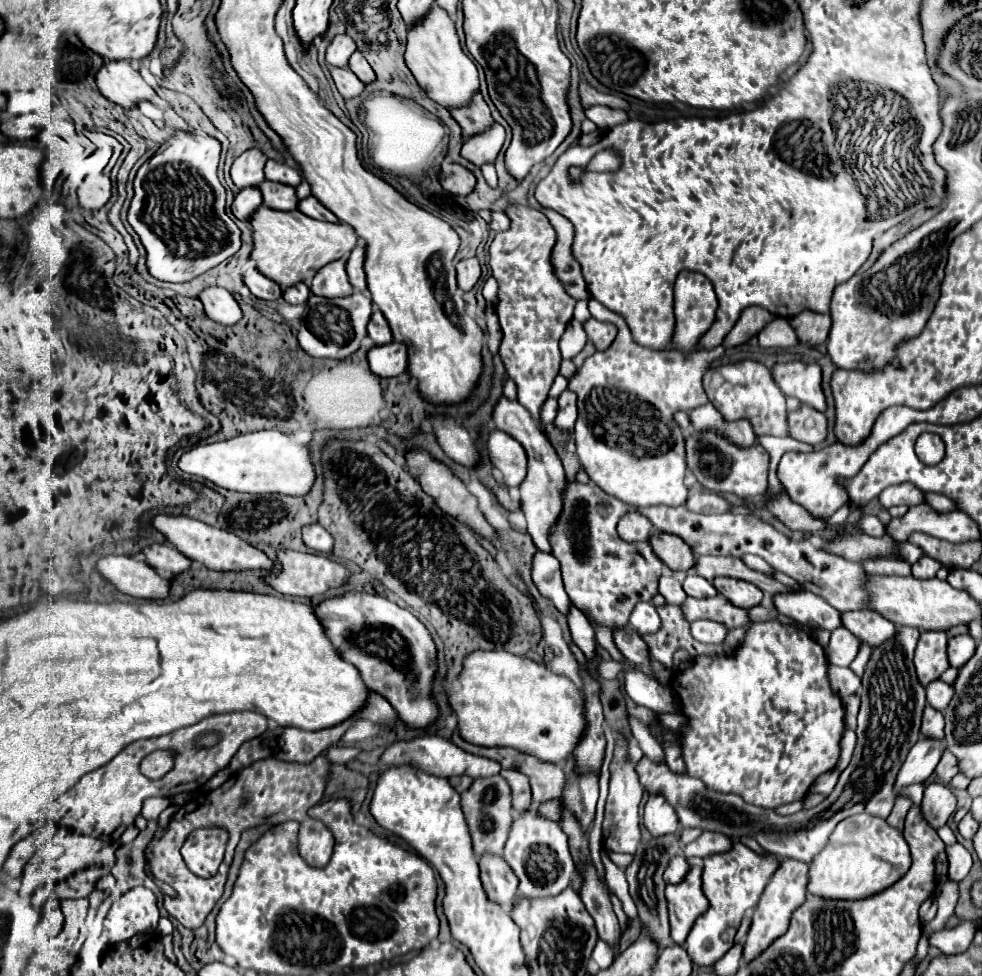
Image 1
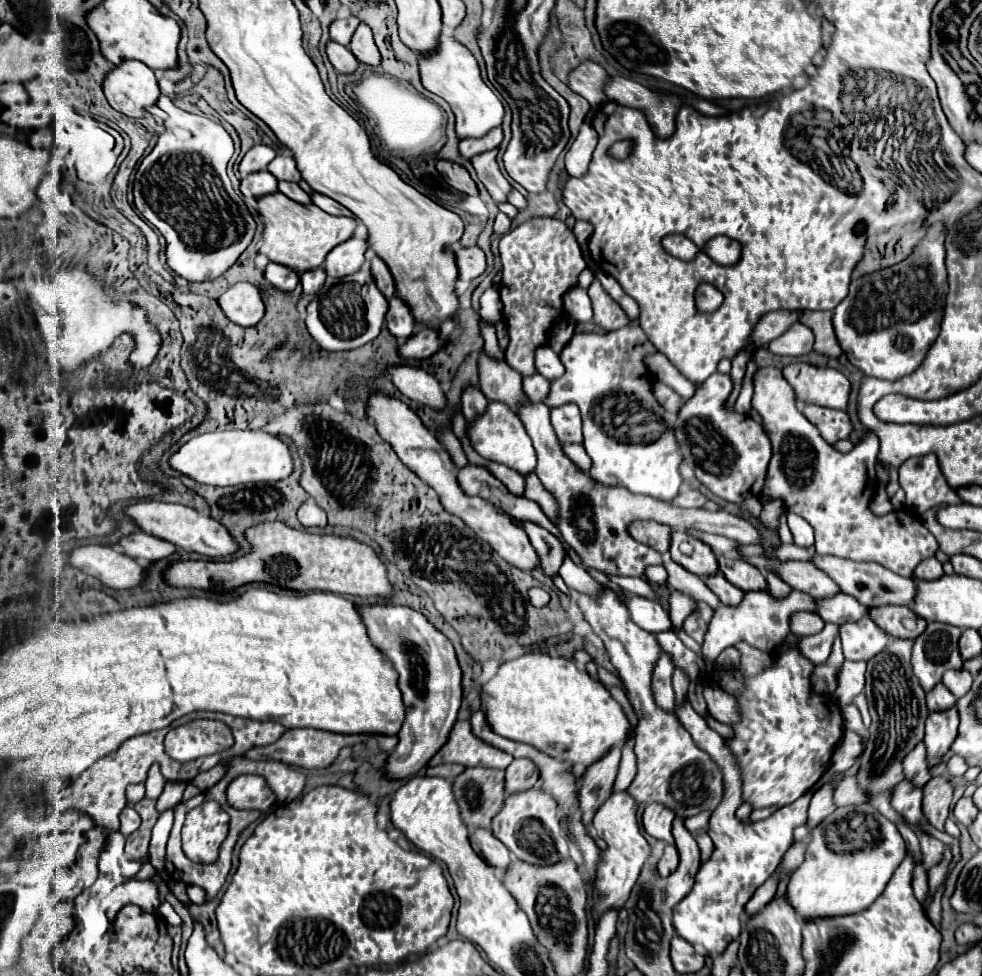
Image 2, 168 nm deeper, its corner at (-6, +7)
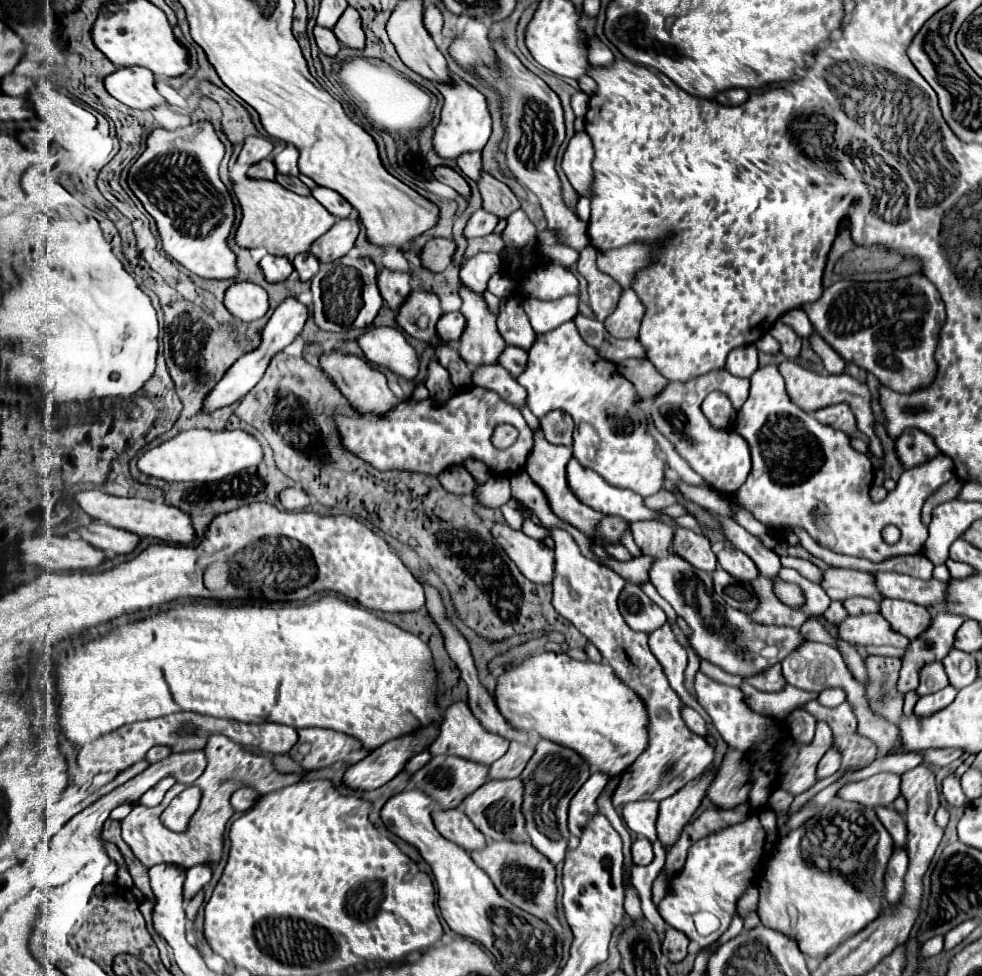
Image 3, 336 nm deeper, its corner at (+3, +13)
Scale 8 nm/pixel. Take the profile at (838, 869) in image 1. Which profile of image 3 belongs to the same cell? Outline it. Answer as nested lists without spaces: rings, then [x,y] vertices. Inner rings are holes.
[[[833,799],[819,811],[819,815],[813,815],[805,827],[799,827],[783,837],[767,859],[759,877],[757,913],[761,923],[795,937],[801,951],[809,957],[829,955],[845,937],[861,931],[879,915],[885,887],[883,873],[891,853],[893,839],[871,807]]]

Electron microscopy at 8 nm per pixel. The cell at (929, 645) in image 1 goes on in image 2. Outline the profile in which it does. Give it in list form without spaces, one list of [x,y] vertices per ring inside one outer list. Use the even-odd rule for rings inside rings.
[[[928,623],[926,631],[914,641],[912,667],[920,687],[928,693],[948,669],[962,669],[958,651],[960,629],[946,623]]]

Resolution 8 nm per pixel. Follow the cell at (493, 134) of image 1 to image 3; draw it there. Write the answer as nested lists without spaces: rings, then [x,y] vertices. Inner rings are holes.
[[[481,169],[481,179],[477,181],[477,187],[483,197],[483,209],[497,217],[509,217],[515,209],[521,207],[515,193],[503,183],[497,181],[493,175]]]

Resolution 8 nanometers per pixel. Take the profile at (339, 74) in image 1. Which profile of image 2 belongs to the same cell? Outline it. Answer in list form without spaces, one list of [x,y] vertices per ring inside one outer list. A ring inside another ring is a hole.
[[[332,39],[326,45],[326,53],[328,53],[328,59],[338,73],[354,73],[354,69],[358,67],[354,53],[348,47],[344,47]]]

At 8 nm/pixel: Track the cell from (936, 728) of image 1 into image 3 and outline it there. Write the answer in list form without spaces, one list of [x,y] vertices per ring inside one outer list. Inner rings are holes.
[[[929,663],[921,669],[921,683],[917,687],[917,695],[919,697],[931,695],[935,691],[941,691],[947,685],[949,685],[949,681],[947,681],[947,675],[943,671],[943,665],[941,663]]]

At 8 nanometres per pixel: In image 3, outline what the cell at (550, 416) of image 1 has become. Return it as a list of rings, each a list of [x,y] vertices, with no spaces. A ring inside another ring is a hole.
[[[505,347],[505,351],[499,357],[499,365],[505,367],[513,377],[521,375],[521,371],[525,371],[525,363],[527,363],[527,353],[521,351],[519,347]]]

